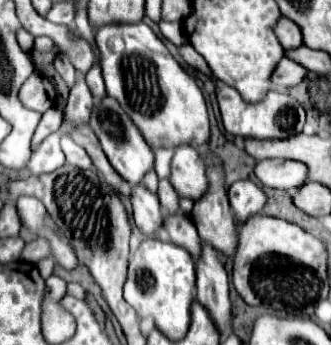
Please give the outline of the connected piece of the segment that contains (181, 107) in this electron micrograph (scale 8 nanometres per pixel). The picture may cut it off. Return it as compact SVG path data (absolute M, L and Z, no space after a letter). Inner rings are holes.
M146 23L106 25L96 31L96 43L100 49L100 65L106 93L122 105L122 109L134 121L134 125L138 125L144 141L148 141L150 147L178 147L182 143L202 147L210 141L208 111L200 87L196 85L194 77L168 53L164 43Z

